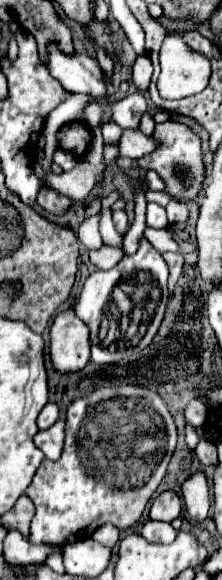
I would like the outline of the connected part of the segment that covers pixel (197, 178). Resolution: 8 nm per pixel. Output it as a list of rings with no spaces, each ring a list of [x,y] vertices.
[[[166,121],[166,123],[156,125],[154,137],[160,141],[160,147],[154,153],[138,159],[140,167],[154,169],[166,181],[166,193],[172,199],[182,199],[182,201],[194,199],[198,195],[198,191],[202,189],[202,183],[204,183],[204,163],[202,163],[202,151],[200,151],[198,135],[182,123]]]

